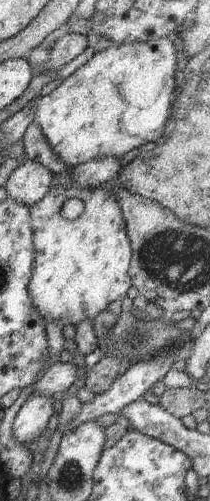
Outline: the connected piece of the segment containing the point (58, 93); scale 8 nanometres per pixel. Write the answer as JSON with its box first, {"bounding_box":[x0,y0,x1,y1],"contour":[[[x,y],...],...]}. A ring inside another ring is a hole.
{"bounding_box":[34,37,177,168],"contour":[[[167,37],[109,47],[95,53],[63,82],[54,84],[50,93],[35,98],[34,120],[39,123],[55,154],[73,168],[105,157],[119,159],[133,148],[157,142],[159,136],[164,136],[165,122],[172,116],[172,103],[176,101],[174,74],[177,52],[174,43]]]}

